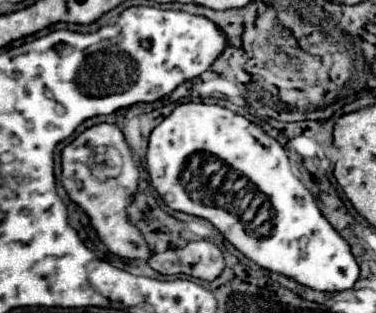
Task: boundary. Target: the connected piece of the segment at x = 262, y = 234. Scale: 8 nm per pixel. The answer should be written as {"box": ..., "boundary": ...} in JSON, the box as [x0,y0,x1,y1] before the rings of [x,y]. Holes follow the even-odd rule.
{"box":[147,105,359,291],"boundary":[[[177,105],[173,113],[165,117],[149,137],[147,171],[151,185],[157,189],[161,199],[169,199],[167,205],[171,209],[211,221],[235,249],[239,249],[259,267],[291,277],[315,291],[353,289],[355,281],[359,279],[359,265],[349,249],[349,243],[331,227],[331,223],[319,211],[309,189],[291,173],[285,149],[267,135],[263,135],[259,141],[253,135],[253,123],[245,117],[221,105]],[[243,213],[247,213],[245,227],[241,223]]]}

